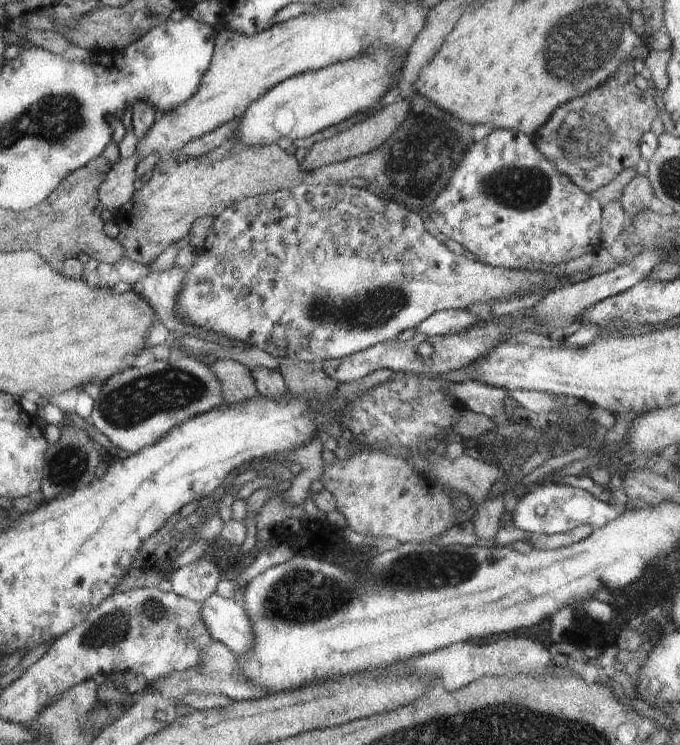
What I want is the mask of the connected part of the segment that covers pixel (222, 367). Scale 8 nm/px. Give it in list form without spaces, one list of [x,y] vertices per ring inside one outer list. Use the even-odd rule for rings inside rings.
[[[221,356],[212,364],[210,370],[216,374],[220,386],[223,386],[224,402],[234,406],[238,402],[258,398],[258,389],[254,386],[251,370],[233,359]]]

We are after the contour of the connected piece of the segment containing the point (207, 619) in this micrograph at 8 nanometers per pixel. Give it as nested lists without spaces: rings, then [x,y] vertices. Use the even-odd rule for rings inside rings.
[[[214,593],[205,600],[200,616],[213,640],[228,646],[237,657],[252,648],[254,630],[242,605]]]

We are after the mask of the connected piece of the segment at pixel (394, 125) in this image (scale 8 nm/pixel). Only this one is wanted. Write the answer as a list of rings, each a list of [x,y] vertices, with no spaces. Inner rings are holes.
[[[405,98],[391,104],[384,102],[377,108],[377,112],[368,114],[366,120],[362,120],[359,124],[353,125],[345,132],[340,132],[330,139],[315,139],[310,141],[308,143],[306,158],[303,158],[303,160],[299,162],[300,168],[310,173],[316,170],[316,168],[320,168],[320,166],[350,160],[350,158],[356,158],[357,156],[368,154],[368,152],[380,148],[380,146],[398,130],[400,124],[402,124],[407,117],[409,110],[410,104],[406,102]]]

